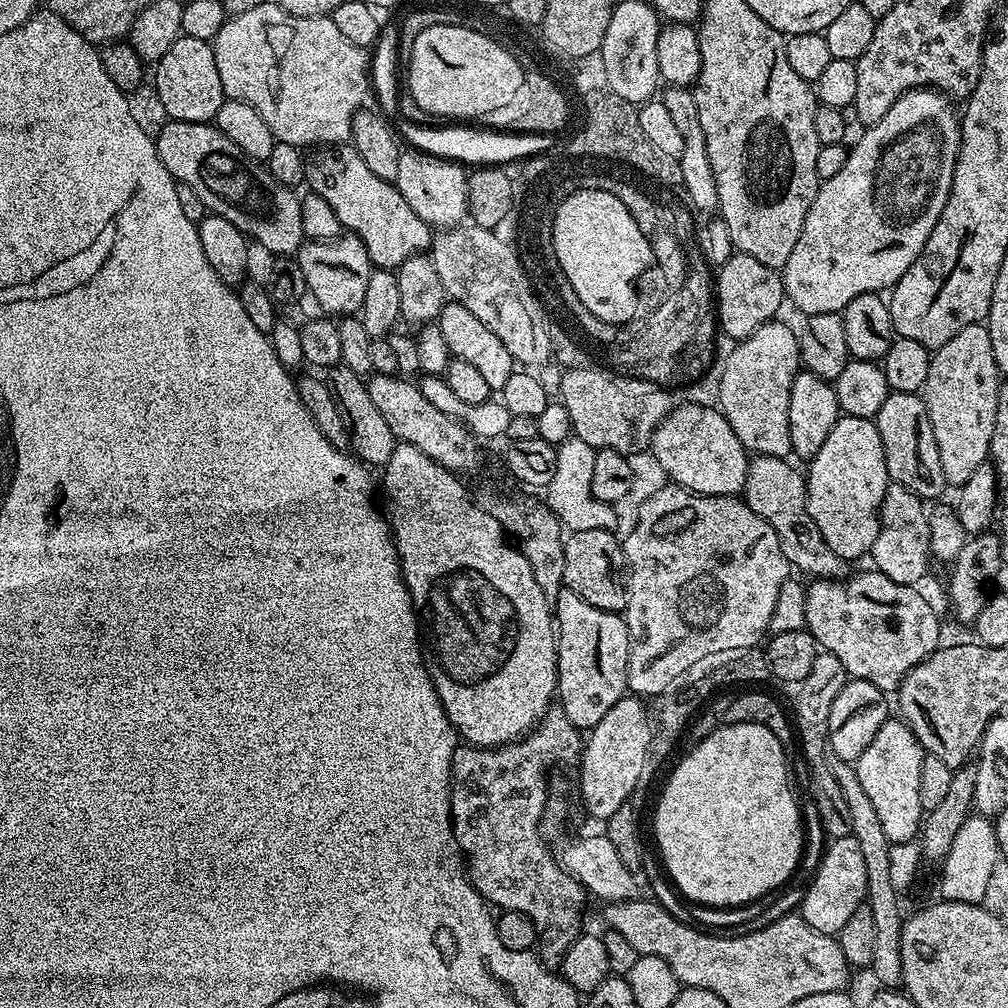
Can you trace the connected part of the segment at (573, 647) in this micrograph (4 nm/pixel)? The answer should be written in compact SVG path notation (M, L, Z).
M561 587L554 601L558 707L575 728L591 730L628 692L628 627L619 612L607 612Z

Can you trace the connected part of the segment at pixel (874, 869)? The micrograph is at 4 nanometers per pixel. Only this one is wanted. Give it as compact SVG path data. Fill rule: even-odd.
M834 755L827 757L826 763L831 771L832 777L838 782L839 789L842 790L843 798L846 800L846 806L850 808L850 820L852 824L852 836L861 847L861 853L865 859L866 878L867 878L867 897L866 904L874 916L874 927L877 933L874 937L873 959L870 965L870 972L873 972L875 978L881 983L880 986L885 989L895 989L902 980L903 972L901 970L901 926L903 924L903 915L900 916L898 906L898 891L892 883L890 873L889 850L891 841L886 838L886 832L879 821L878 814L875 813L874 806L871 805L870 798L866 795L866 790L862 787L862 782L858 779L855 765L849 761L842 760Z

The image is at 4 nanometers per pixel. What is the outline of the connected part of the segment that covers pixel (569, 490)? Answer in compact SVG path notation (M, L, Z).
M575 434L556 448L556 461L554 462L554 476L546 485L546 503L554 515L559 518L561 525L569 533L582 530L613 531L616 528L616 508L611 504L594 498L592 493L592 478L594 476L594 458L597 449L591 448L582 438Z

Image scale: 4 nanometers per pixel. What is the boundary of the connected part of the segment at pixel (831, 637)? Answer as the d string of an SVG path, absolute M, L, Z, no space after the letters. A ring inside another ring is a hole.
M875 570L850 576L816 578L807 585L804 628L816 639L823 651L834 654L834 658L838 658L838 662L846 666L851 679L870 682L885 694L895 693L904 675L941 647L940 620L936 617L931 602L919 592L919 587L894 582L886 578L886 574Z

